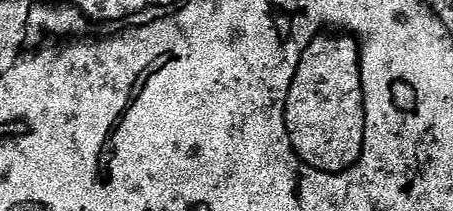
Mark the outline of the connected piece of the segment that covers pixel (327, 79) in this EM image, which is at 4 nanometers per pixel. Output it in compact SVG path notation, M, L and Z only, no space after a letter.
M345 33L318 34L300 57L288 103L285 108L285 125L292 147L305 165L321 173L343 173L356 165L365 142L365 104L361 79L361 48L357 39Z

